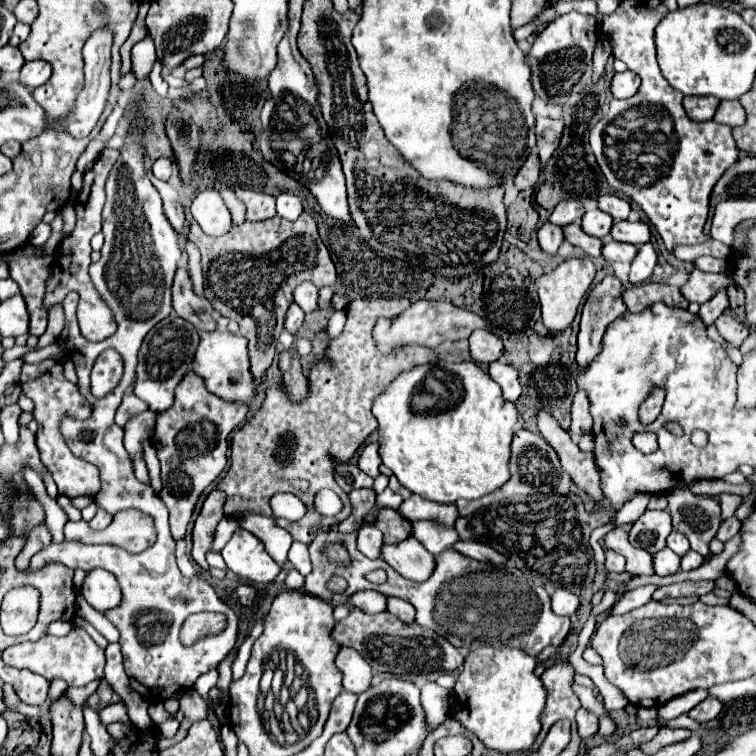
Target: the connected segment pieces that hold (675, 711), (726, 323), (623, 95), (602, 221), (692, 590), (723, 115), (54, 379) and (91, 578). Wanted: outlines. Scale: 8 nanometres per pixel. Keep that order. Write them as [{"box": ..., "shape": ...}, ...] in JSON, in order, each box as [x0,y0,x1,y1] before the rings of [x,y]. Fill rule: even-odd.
[{"box":[658,689,708,719],"shape":[[[696,689],[696,691],[688,693],[688,695],[674,697],[674,699],[668,701],[666,705],[658,707],[658,715],[664,717],[664,719],[674,719],[674,717],[678,717],[678,715],[682,715],[682,713],[688,713],[688,711],[690,711],[696,703],[700,703],[706,695],[708,695],[708,691]]]},{"box":[716,313,748,347],"shape":[[[722,313],[716,319],[716,329],[720,331],[720,335],[726,341],[730,341],[736,347],[740,347],[740,343],[748,337],[748,327],[744,323],[740,323],[738,319],[734,319],[732,315],[728,315],[728,313]]]},{"box":[612,71,640,99],"shape":[[[624,71],[624,73],[616,73],[612,79],[612,95],[616,99],[628,99],[632,97],[640,87],[640,77],[636,77],[636,73],[632,71]]]},{"box":[581,199,614,239],"shape":[[[582,199],[581,202],[585,209],[584,217],[582,217],[584,233],[604,239],[610,233],[614,219],[608,213],[600,211],[596,199]]]},{"box":[652,580,714,601],"shape":[[[686,580],[684,583],[674,583],[674,585],[668,585],[668,587],[658,587],[652,595],[654,601],[662,601],[662,599],[668,599],[668,597],[700,597],[710,593],[714,589],[714,581],[692,581]]]},{"box":[714,101,746,127],"shape":[[[720,101],[716,109],[716,117],[714,117],[716,123],[724,123],[730,127],[742,125],[744,119],[746,119],[746,113],[738,101]]]},{"box":[20,359,100,499],"shape":[[[46,359],[36,365],[24,365],[22,375],[20,375],[20,387],[34,401],[34,419],[38,421],[36,445],[38,445],[42,463],[48,467],[48,471],[52,473],[56,485],[58,485],[58,493],[66,495],[70,499],[74,499],[78,495],[96,495],[100,491],[98,469],[92,463],[74,457],[60,433],[62,417],[85,420],[92,411],[90,403],[78,393],[78,387],[62,377],[62,363]]]},{"box":[82,569,122,615],"shape":[[[94,569],[88,573],[82,587],[82,595],[102,615],[108,609],[116,609],[116,605],[120,605],[122,601],[122,593],[116,577],[112,573],[106,573],[104,569]]]}]

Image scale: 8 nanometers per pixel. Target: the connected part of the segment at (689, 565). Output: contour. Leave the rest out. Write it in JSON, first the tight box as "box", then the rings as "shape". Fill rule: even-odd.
{"box":[682,551,704,571],"shape":[[[688,551],[688,553],[682,557],[682,571],[698,569],[702,563],[704,563],[704,557],[700,557],[700,553],[696,553],[696,551]]]}

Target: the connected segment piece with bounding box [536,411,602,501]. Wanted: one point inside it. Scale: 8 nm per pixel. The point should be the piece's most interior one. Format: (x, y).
(581, 466)

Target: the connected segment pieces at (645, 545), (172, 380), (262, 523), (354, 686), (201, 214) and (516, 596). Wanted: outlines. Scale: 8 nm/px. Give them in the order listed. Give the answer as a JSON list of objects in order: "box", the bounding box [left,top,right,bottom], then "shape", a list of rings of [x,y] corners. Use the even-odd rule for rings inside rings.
[{"box":[628,511,672,553],"shape":[[[646,511],[630,529],[628,541],[634,547],[656,553],[666,547],[666,537],[672,531],[668,511]]]},{"box":[132,313,200,413],"shape":[[[176,313],[168,315],[164,321],[160,321],[158,325],[154,325],[148,331],[148,335],[144,337],[144,343],[140,347],[140,353],[138,353],[138,369],[136,369],[138,379],[136,379],[136,385],[132,391],[136,393],[136,397],[140,397],[142,401],[148,403],[150,411],[160,413],[160,411],[168,409],[168,405],[172,405],[174,387],[180,383],[184,373],[190,369],[198,341],[200,341],[200,335],[194,329],[194,325],[180,319]]]},{"box":[238,515,292,567],"shape":[[[246,515],[246,517],[240,517],[238,521],[240,521],[240,527],[248,529],[250,533],[254,533],[266,545],[266,551],[282,567],[284,561],[286,561],[288,549],[292,545],[292,535],[286,529],[282,529],[280,525],[276,525],[274,517]]]},{"box":[336,647,372,693],"shape":[[[342,647],[336,655],[336,667],[342,671],[344,681],[342,687],[348,693],[364,693],[370,687],[372,681],[372,667],[364,661],[364,657],[360,657],[360,653],[356,653],[356,649],[352,647]]]},{"box":[192,191,232,237],"shape":[[[200,191],[192,201],[192,217],[212,237],[220,237],[232,229],[230,211],[218,191]]]},{"box":[304,529,570,655],"shape":[[[336,529],[320,531],[316,533],[316,539],[310,545],[310,559],[314,565],[314,571],[306,577],[304,587],[314,597],[320,597],[332,605],[346,603],[346,597],[350,597],[356,591],[374,589],[384,593],[386,597],[400,597],[414,605],[416,617],[414,621],[420,627],[432,629],[446,641],[450,641],[458,649],[478,649],[484,645],[510,645],[526,651],[528,655],[538,655],[548,645],[562,645],[564,637],[570,631],[570,619],[568,617],[556,617],[550,609],[550,597],[544,591],[544,585],[540,577],[528,569],[528,567],[516,567],[516,565],[484,565],[480,561],[474,561],[470,557],[460,555],[458,551],[446,549],[444,553],[436,555],[436,569],[432,577],[424,583],[414,583],[410,579],[404,579],[398,575],[384,559],[366,559],[356,549],[356,531],[354,533],[340,533]],[[332,543],[344,543],[350,563],[332,563],[324,555],[324,547]],[[382,567],[388,573],[388,581],[382,585],[374,585],[364,579],[364,573]],[[338,573],[348,581],[348,589],[344,593],[332,593],[328,589],[330,575]]]}]

